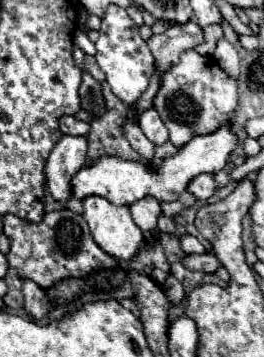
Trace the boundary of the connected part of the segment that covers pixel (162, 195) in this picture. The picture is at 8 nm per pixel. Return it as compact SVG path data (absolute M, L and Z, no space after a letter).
M223 124L217 132L207 136L193 136L175 154L161 160L161 164L133 162L119 156L101 156L91 166L83 166L71 178L71 196L83 200L87 196L103 196L113 204L133 204L143 196L153 196L159 202L173 202L187 188L189 180L199 174L215 174L225 168L233 148L237 146L237 136L231 132L229 124Z

